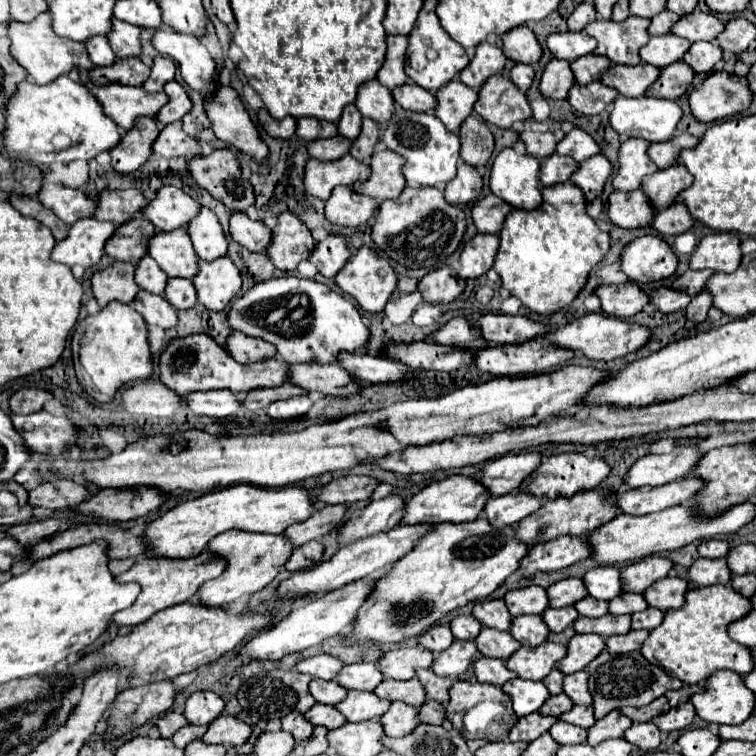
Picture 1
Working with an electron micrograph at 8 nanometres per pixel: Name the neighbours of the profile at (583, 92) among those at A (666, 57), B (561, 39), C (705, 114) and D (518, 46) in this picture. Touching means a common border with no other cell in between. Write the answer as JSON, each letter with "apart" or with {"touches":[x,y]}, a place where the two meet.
{"A":"apart","B":"apart","C":"apart","D":"apart"}

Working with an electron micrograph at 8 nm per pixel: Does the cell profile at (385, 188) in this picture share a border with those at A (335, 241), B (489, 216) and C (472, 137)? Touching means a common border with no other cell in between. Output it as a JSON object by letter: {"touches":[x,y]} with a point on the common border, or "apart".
{"A":"apart","B":"apart","C":"apart"}

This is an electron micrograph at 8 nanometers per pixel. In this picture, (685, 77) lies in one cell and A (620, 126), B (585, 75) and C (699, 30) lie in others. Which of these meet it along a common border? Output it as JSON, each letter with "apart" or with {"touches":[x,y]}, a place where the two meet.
{"A":{"touches":[661,98]},"B":"apart","C":"apart"}

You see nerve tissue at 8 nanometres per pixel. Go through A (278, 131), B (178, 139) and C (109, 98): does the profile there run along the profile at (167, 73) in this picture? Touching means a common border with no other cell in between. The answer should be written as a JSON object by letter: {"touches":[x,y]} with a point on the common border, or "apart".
{"A":"apart","B":"apart","C":{"touches":[150,91]}}

